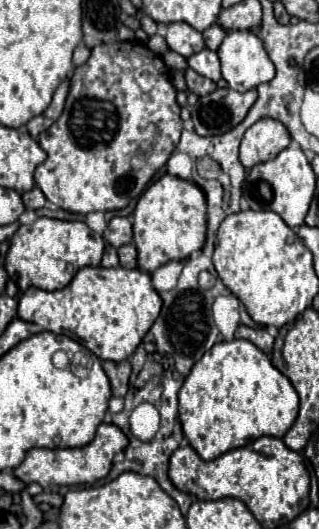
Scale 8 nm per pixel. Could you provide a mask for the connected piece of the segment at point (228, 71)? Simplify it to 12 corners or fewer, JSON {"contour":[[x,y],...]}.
{"contour":[[230,31],[220,49],[222,77],[250,91],[276,77],[258,35]]}

